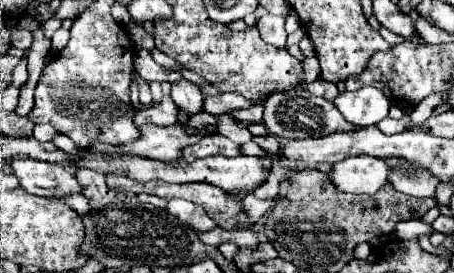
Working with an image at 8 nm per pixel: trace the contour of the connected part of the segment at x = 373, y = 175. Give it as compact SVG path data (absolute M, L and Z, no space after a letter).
M352 156L332 164L328 180L342 192L374 194L388 182L388 164L374 156Z

